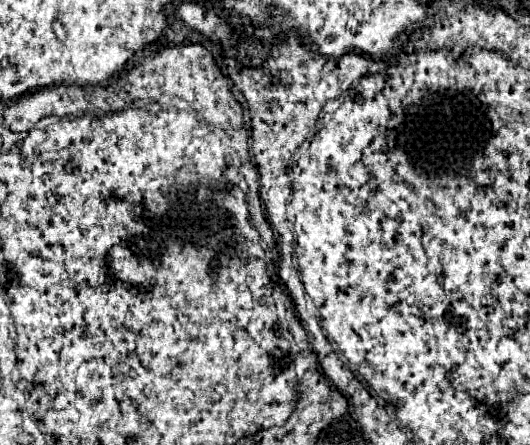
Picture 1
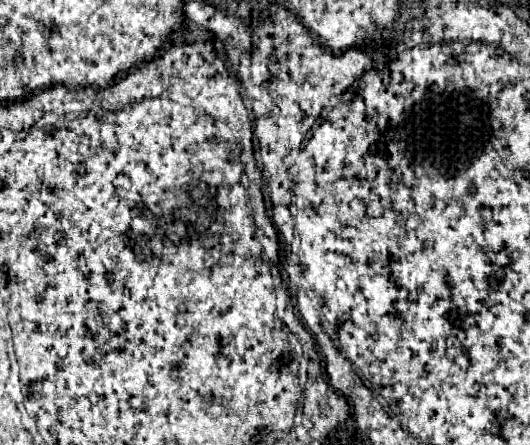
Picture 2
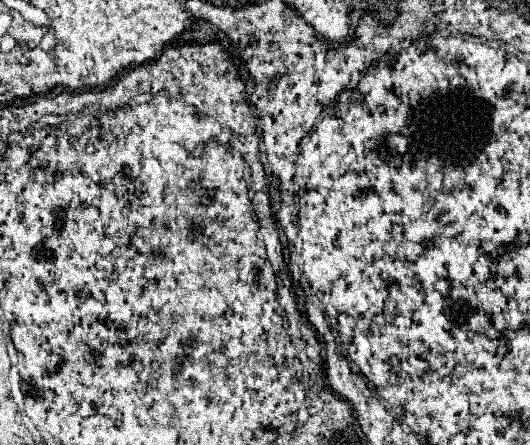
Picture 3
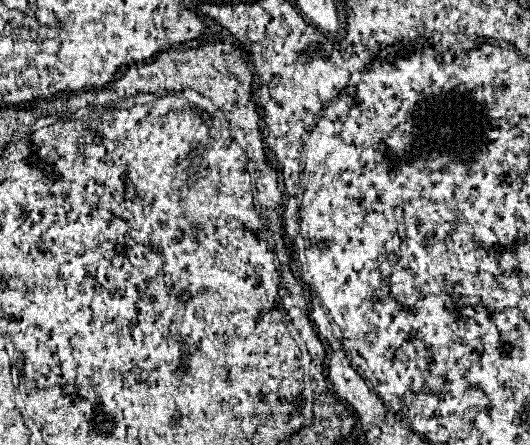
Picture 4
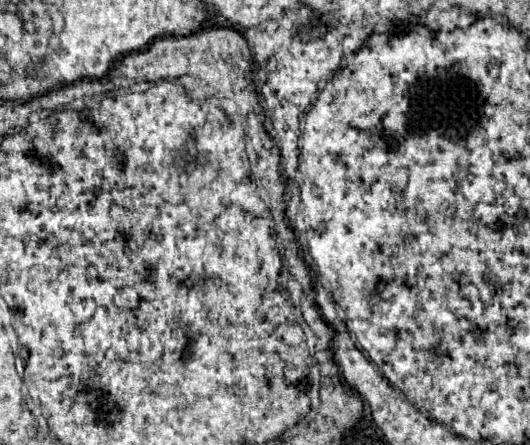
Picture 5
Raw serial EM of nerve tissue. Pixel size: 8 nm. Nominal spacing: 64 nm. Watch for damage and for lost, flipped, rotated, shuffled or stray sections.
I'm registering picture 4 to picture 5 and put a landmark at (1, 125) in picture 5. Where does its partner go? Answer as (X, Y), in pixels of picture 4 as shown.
(4, 132)

